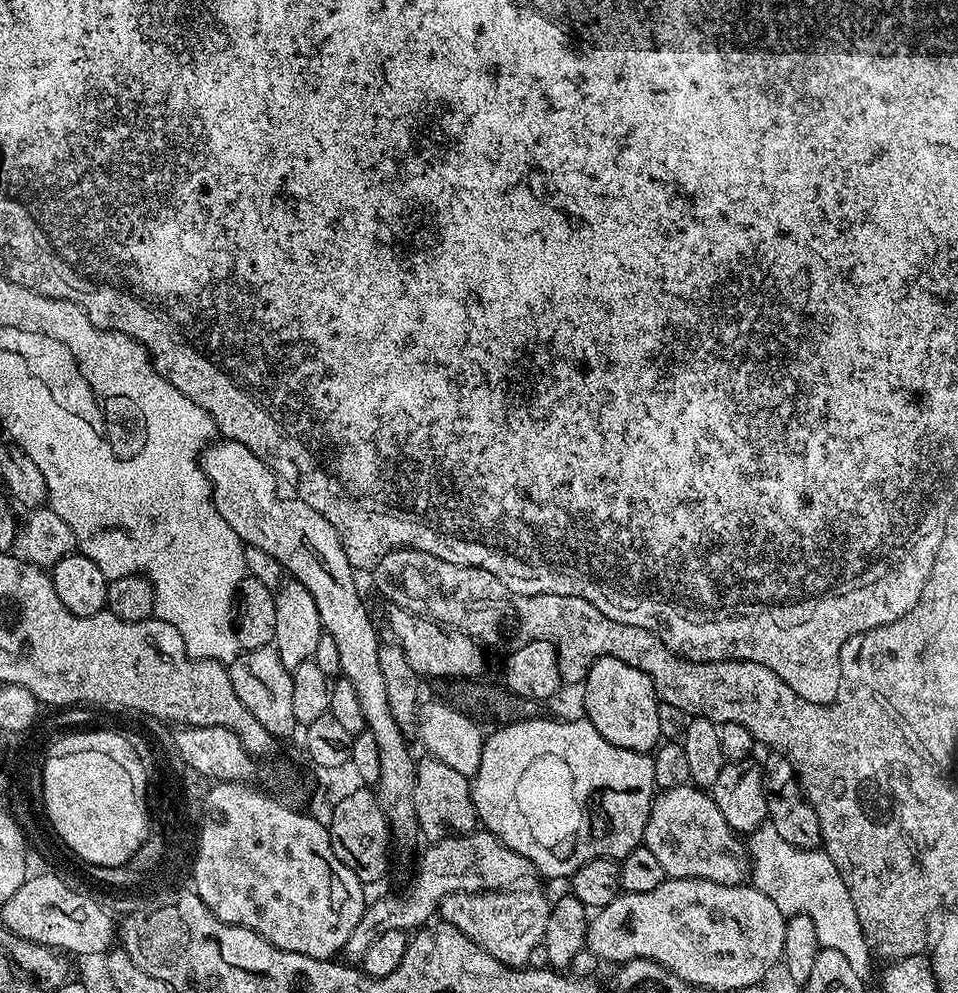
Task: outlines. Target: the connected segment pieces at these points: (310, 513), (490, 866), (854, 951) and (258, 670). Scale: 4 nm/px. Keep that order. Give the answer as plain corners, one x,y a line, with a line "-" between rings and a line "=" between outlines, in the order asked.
217,439
204,449
202,467
212,484
214,506
218,514
226,518
226,526
238,534
245,546
257,547
273,555
291,579
310,590
310,598
314,598
314,606
318,606
325,633
334,638
334,646
338,646
338,662
343,679
354,682
362,714
366,714
366,731
374,734
379,744
382,774
374,785
376,799
388,815
393,841
399,847
400,844
404,848
410,847
420,836
420,827
414,814
416,760
404,741
405,729
398,726
394,714
390,712
386,681
382,678
382,666
378,666
378,650
382,647
382,640
360,597
360,588
356,585
357,573
346,558
346,550
334,526
330,526
330,522
322,518
318,510
314,510
314,506
302,502
295,494
283,496
280,493
280,477
242,442
=
473,830
463,836
448,836
427,845
424,857
420,860
420,869
412,880
408,892
401,896
380,896
365,907
358,926
346,938
342,956
348,962
363,961
370,945
386,934
386,930
402,930
411,933
423,928
437,915
440,903
450,894
459,892
507,892
521,887
523,880
534,876
532,863
522,854
510,850
494,834
483,830
=
769,823
750,833
746,847
750,857
751,887
766,894
784,917
808,916
810,922
814,922
814,930
818,930
821,948
838,950
860,976
867,977
874,956
862,934
862,926
858,926
854,898
850,898
850,890
838,866
834,866
827,852
820,848
790,846
790,842
785,842
=
269,646
241,651
239,656
227,665
230,682
234,686
234,694
238,694
238,702
270,730
270,734
277,738
292,736
298,732
298,725
294,718
294,682
289,668
282,666
282,658
278,658
275,647

